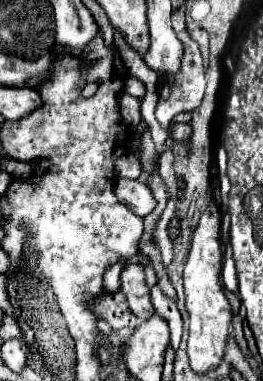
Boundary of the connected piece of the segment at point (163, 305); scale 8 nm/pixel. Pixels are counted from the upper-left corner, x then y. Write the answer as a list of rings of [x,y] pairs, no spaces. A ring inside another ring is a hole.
[[[155,285],[151,289],[151,297],[153,297],[153,307],[155,307],[155,313],[161,313],[161,317],[169,323],[169,329],[171,329],[171,345],[173,349],[177,349],[179,341],[181,341],[181,333],[183,333],[183,325],[181,325],[181,313],[177,309],[177,303],[167,297],[159,285]]]

